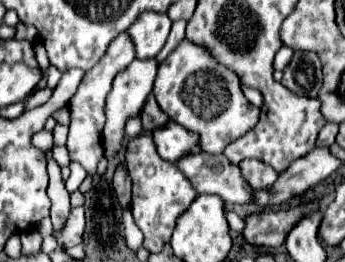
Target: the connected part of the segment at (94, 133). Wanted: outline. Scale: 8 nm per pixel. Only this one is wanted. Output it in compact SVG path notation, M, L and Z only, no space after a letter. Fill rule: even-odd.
M120 34L110 44L106 56L92 70L86 72L86 76L82 78L82 84L78 86L78 92L68 102L68 108L70 108L70 114L72 114L72 124L70 124L70 134L68 134L70 158L78 160L88 170L88 174L96 172L96 164L104 156L104 148L102 148L102 128L104 128L104 122L106 122L104 106L106 106L106 96L112 88L112 80L132 60L134 60L134 46L132 46L128 34ZM120 46L122 46L122 50L118 50Z

